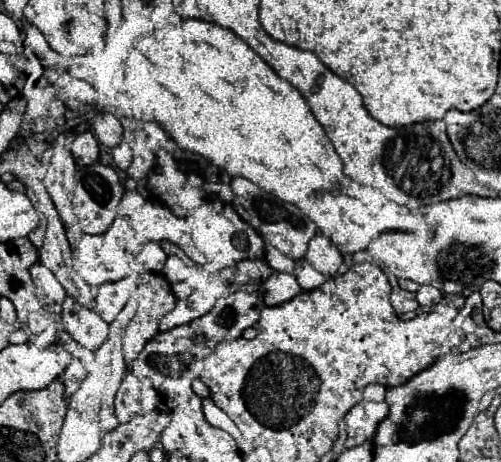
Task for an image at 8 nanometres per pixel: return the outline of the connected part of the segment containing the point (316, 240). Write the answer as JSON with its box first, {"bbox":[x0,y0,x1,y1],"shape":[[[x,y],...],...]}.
{"bbox":[306,234,342,276],"shape":[[[316,234],[308,244],[306,260],[318,272],[322,272],[326,276],[334,276],[342,264],[342,252],[330,238],[326,238],[324,234]]]}

